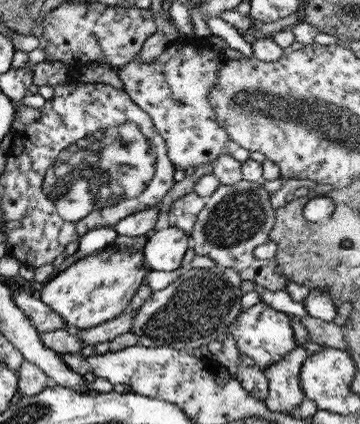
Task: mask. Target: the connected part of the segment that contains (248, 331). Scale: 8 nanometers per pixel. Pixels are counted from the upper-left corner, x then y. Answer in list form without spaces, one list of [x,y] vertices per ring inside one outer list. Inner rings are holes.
[[[257,303],[245,312],[239,313],[229,330],[233,334],[237,349],[243,355],[249,355],[259,371],[265,371],[269,365],[285,359],[293,349],[298,347],[289,315],[272,309],[267,303]]]

